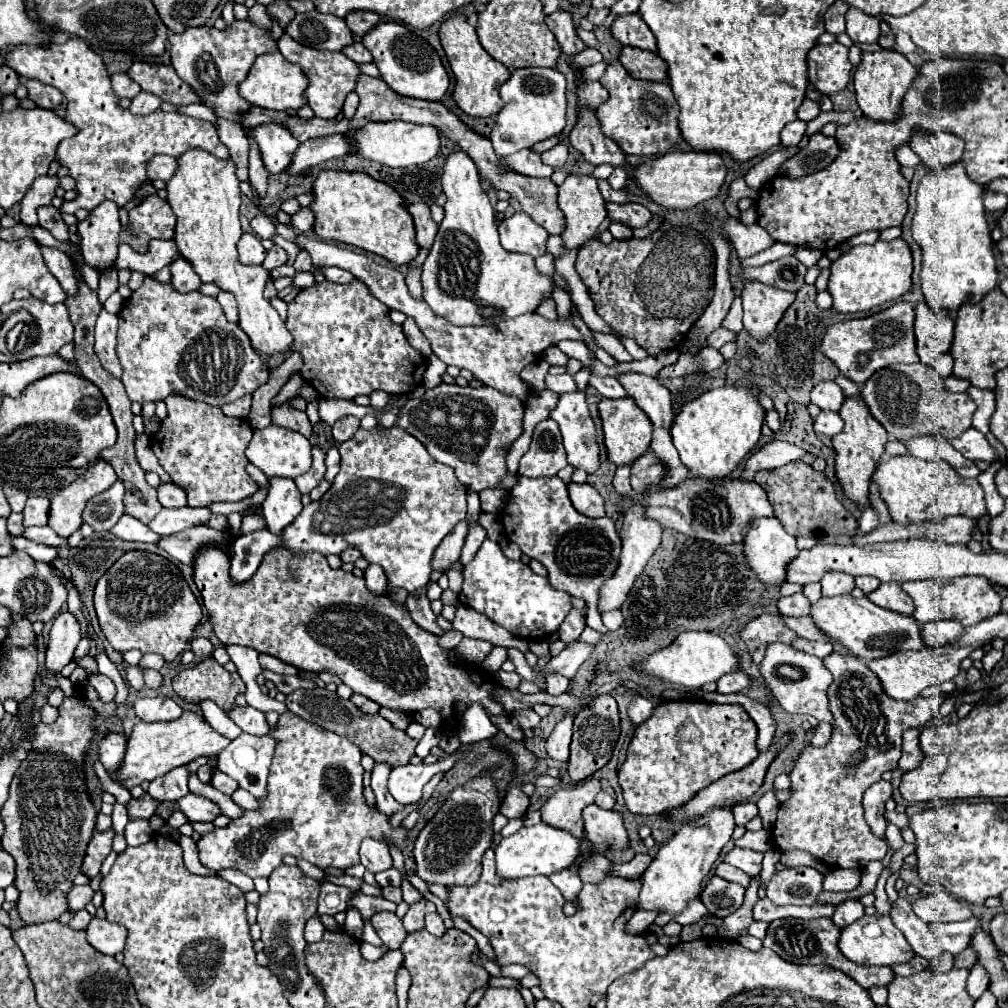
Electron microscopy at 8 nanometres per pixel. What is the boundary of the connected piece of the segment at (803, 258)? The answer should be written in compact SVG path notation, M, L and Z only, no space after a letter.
M796 248L796 258L798 258L806 268L812 268L820 256L822 256L822 254L818 252L818 248Z

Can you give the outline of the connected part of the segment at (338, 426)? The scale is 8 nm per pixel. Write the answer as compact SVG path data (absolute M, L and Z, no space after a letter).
M344 416L344 418L340 418L340 420L332 426L332 436L334 436L336 442L344 442L344 440L348 440L348 438L354 436L354 432L358 430L358 426L360 426L360 420L358 420L358 418L354 418L354 416Z

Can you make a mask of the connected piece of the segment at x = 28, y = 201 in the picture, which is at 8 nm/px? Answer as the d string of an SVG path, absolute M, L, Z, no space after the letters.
M38 176L32 186L28 188L26 196L20 202L20 222L24 226L36 226L38 216L36 210L40 206L48 206L54 198L54 190L58 188L56 176Z

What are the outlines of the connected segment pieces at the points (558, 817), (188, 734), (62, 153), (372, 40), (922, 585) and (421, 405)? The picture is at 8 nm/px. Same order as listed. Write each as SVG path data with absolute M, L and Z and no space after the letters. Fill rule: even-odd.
M588 778L574 788L560 788L540 808L542 822L554 828L562 828L576 838L582 838L584 836L582 810L594 802L598 792L600 782L596 778Z
M184 712L172 722L138 722L128 738L124 764L116 770L116 778L126 790L130 790L144 780L152 782L154 778L170 772L172 768L190 764L198 756L216 756L216 752L224 750L228 744L230 740L212 730L206 720L196 712Z
M70 38L68 42L52 44L50 48L18 46L8 52L6 64L24 78L52 84L68 100L65 119L78 128L78 134L62 140L56 148L56 162L70 170L70 178L76 180L78 196L72 202L64 200L62 212L66 214L74 214L78 208L92 210L104 200L112 200L122 208L134 198L140 184L152 182L146 168L148 160L156 154L178 158L188 148L200 148L220 160L228 160L228 148L218 140L218 132L210 122L162 110L156 110L150 116L136 116L130 110L120 108L120 98L112 92L102 58L80 38Z
M382 22L362 38L362 44L372 52L374 64L382 72L382 80L400 96L440 102L450 86L448 74L436 50L422 38L412 34L404 24Z
M964 576L960 580L916 580L916 582L904 582L902 590L914 600L914 618L924 622L936 622L936 620L960 620L962 626L978 624L1002 610L1002 596L990 586L984 576Z
M440 384L418 400L408 398L406 406L400 410L396 426L404 428L412 436L416 436L426 450L438 462L450 466L456 478L474 492L482 492L486 488L504 488L510 490L516 484L518 474L510 474L506 468L506 452L512 442L522 434L522 418L524 404L516 400L516 396L504 396L494 388L480 386L458 386L458 384ZM448 396L468 396L484 404L486 416L448 416Z

